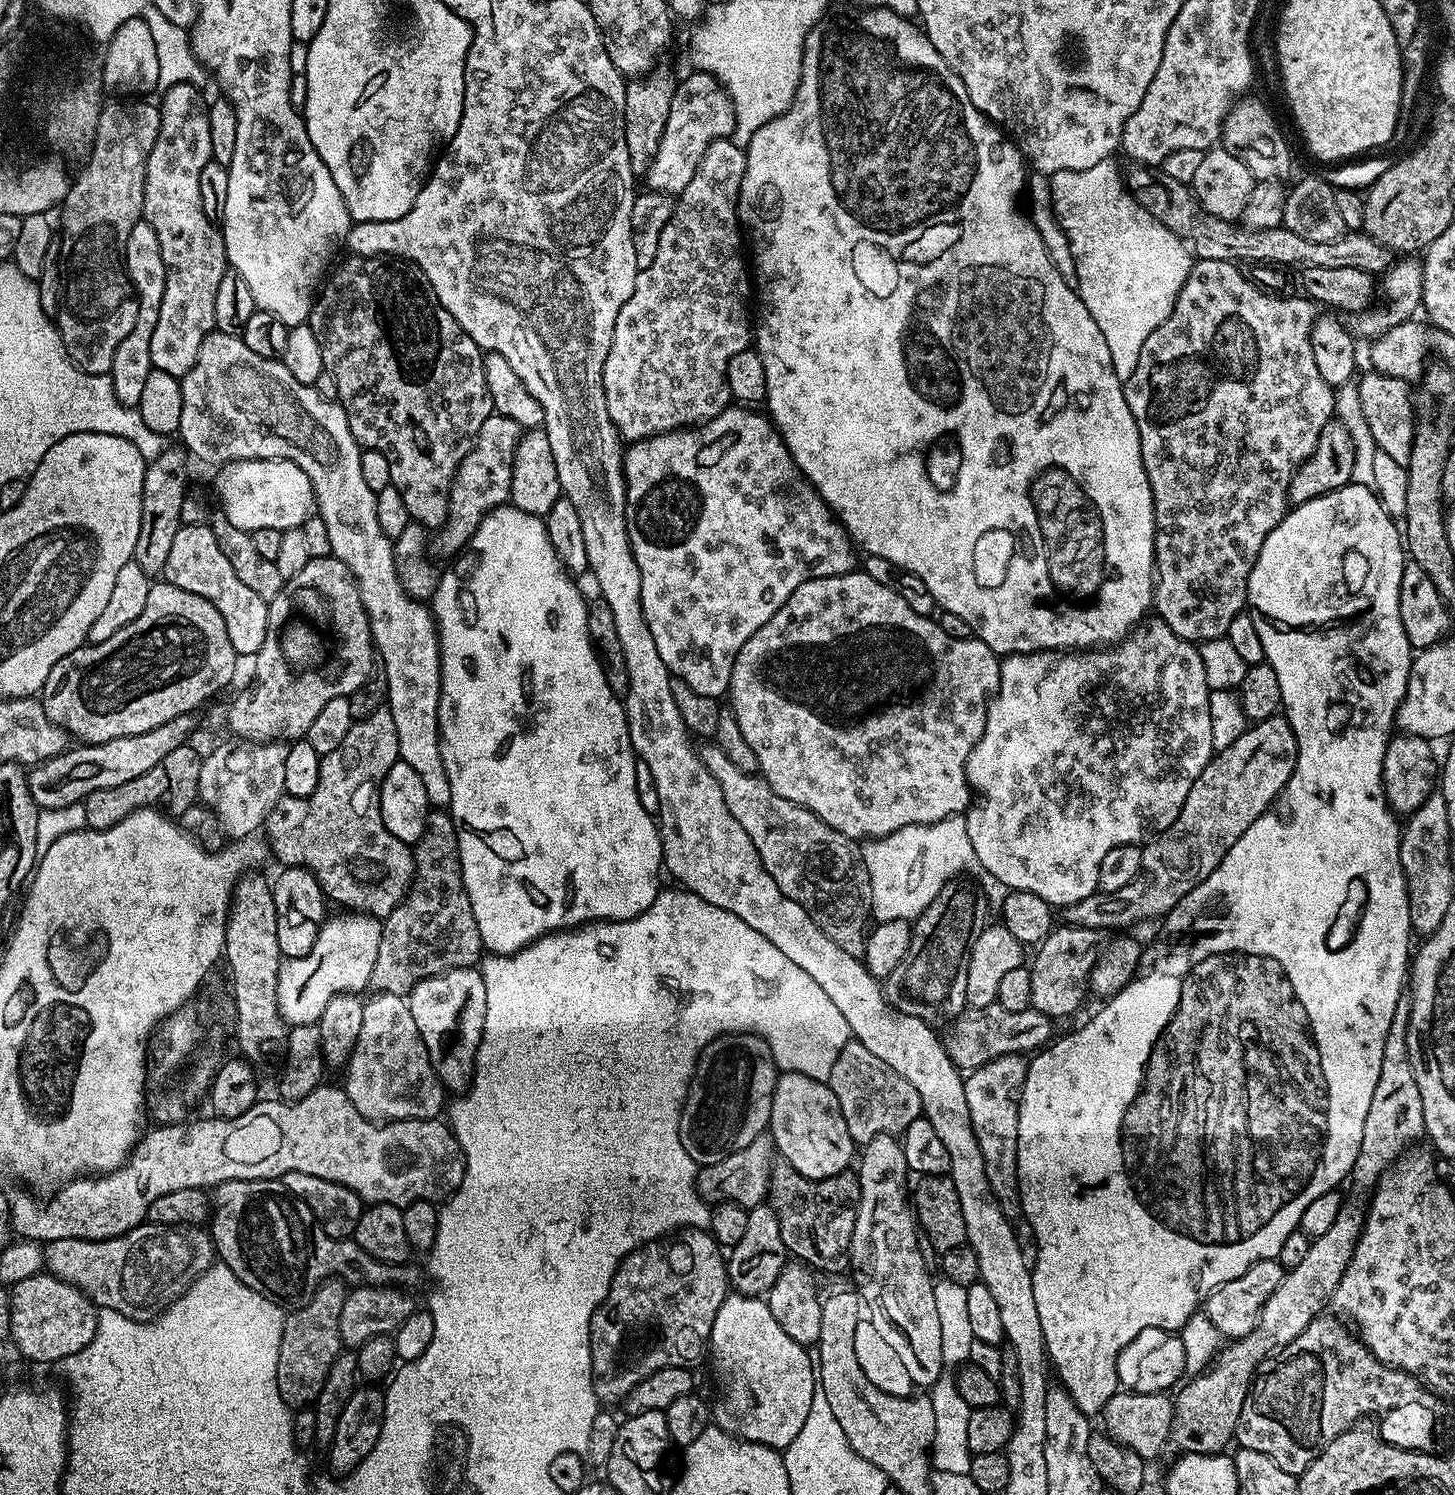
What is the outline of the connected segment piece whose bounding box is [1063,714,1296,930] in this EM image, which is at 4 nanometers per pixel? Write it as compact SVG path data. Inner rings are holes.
M1277 714L1266 718L1265 720L1257 720L1251 726L1245 728L1244 733L1238 738L1238 742L1230 742L1230 746L1226 746L1226 750L1216 752L1212 761L1206 766L1206 770L1202 770L1202 774L1198 774L1198 778L1194 778L1194 786L1190 786L1190 794L1186 794L1186 802L1182 802L1182 810L1178 814L1178 818L1174 818L1174 822L1167 828L1165 832L1159 833L1155 838L1149 839L1143 845L1144 853L1142 854L1142 866L1140 873L1134 878L1134 882L1130 882L1130 886L1122 886L1122 890L1114 890L1107 894L1097 894L1090 898L1082 898L1082 902L1074 902L1067 905L1063 909L1065 925L1073 924L1079 928L1095 928L1103 930L1103 928L1116 928L1112 930L1128 930L1131 924L1140 924L1143 920L1156 920L1167 916L1170 910L1174 910L1174 906L1178 906L1178 902L1182 902L1182 898L1186 898L1186 894L1190 894L1190 890L1194 890L1194 886L1198 886L1206 878L1210 878L1210 874L1214 874L1214 870L1218 866L1218 862L1222 862L1222 858L1226 858L1226 854L1230 850L1230 846L1234 846L1234 842L1238 842L1238 838L1242 838L1242 834L1246 834L1249 826L1256 821L1259 816L1263 816L1265 812L1273 807L1272 803L1277 803L1278 797L1283 793L1285 784L1292 777L1292 771L1296 765L1296 739L1294 738L1294 730L1290 726L1290 722L1282 714Z

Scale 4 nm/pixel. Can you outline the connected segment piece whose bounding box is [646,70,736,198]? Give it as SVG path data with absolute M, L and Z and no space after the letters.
M696 70L693 73L676 85L676 93L670 102L670 118L666 118L666 130L662 130L658 154L654 154L654 162L646 173L647 187L651 191L666 192L673 198L686 190L709 146L716 140L731 137L736 129L736 115L728 90L708 72Z

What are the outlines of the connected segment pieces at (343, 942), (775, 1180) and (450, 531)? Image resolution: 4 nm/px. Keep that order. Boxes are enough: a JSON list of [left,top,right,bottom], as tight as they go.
[[276,910,382,1024],[768,1162,857,1272],[430,414,522,557]]

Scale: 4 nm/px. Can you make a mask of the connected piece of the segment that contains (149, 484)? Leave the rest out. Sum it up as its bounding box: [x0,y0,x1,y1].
[134,447,188,578]

